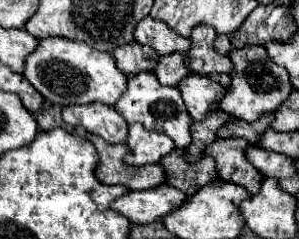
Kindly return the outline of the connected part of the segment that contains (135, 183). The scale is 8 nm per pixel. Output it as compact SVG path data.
M87 135L87 139L95 145L99 153L99 165L95 167L95 177L101 183L123 185L127 189L151 189L155 185L165 183L165 173L163 167L159 165L133 167L123 163L123 155L127 155L125 143L111 145L99 135Z

